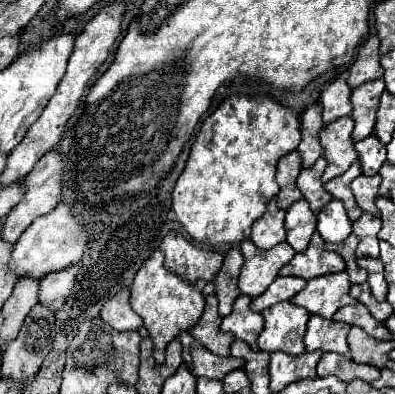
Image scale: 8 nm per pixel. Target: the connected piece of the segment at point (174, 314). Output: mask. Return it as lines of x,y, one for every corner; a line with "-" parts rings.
156,250
150,260
144,262
144,266
138,270
134,284
130,288
132,292
132,310
142,316
144,320
144,328
150,332
150,338
154,340
154,360
158,364
164,362
164,352
166,346
182,332
192,328
202,312
204,312
204,294
202,288
206,286
204,280
198,280
194,286
190,286
188,282
182,282
178,276
170,274
164,268
164,254
160,250

